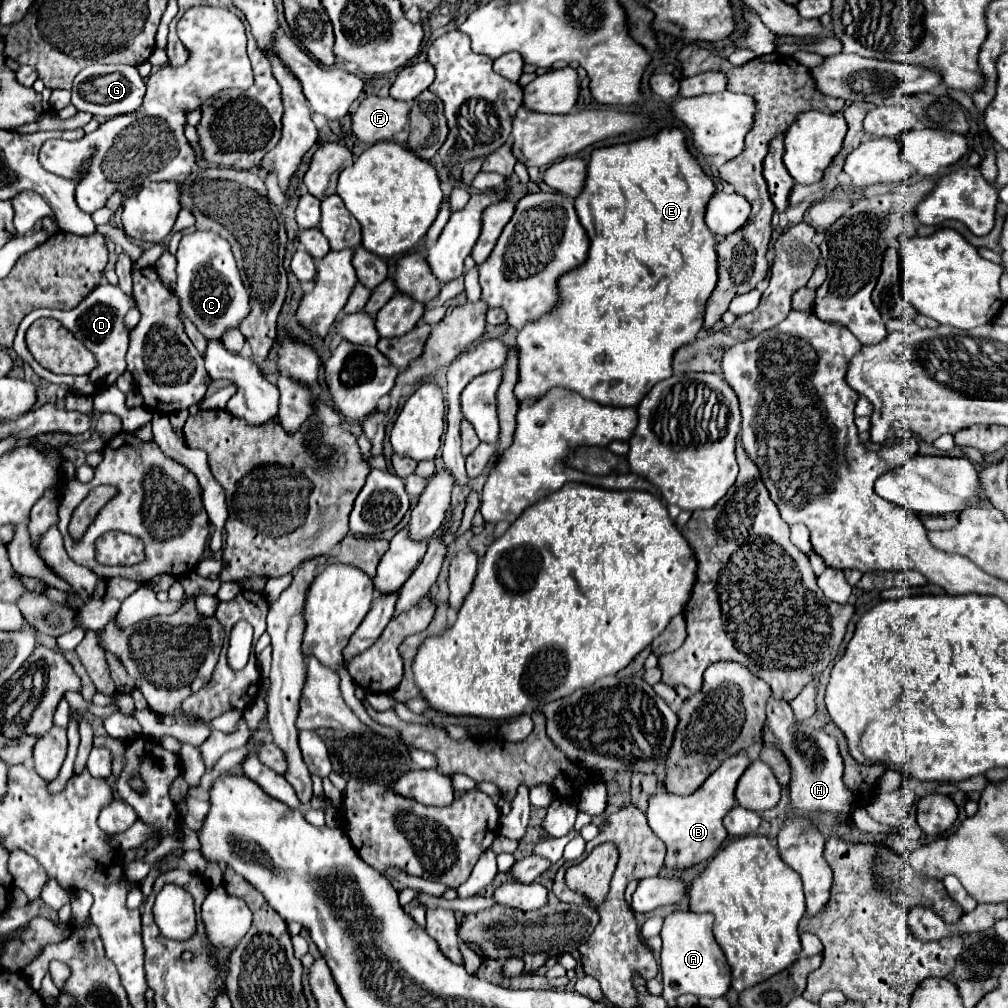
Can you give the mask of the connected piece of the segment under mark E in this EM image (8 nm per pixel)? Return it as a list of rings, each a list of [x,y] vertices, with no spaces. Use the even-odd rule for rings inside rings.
[[[664,128],[656,136],[648,136],[648,138],[642,138],[642,140],[636,140],[636,142],[618,144],[618,146],[610,146],[610,148],[600,148],[600,150],[592,152],[592,160],[588,164],[586,186],[584,186],[582,194],[574,200],[578,220],[580,220],[582,228],[586,230],[586,234],[590,238],[588,258],[578,268],[574,268],[574,270],[566,272],[564,276],[560,276],[560,282],[558,282],[560,298],[558,298],[556,306],[552,308],[552,312],[546,312],[544,316],[540,316],[534,322],[526,322],[526,326],[518,332],[520,380],[514,388],[518,400],[540,398],[548,390],[560,386],[560,388],[566,388],[566,390],[572,390],[572,392],[580,394],[586,400],[594,400],[598,404],[618,406],[618,408],[634,408],[634,406],[640,404],[640,400],[646,396],[646,392],[656,382],[672,376],[672,356],[678,348],[688,346],[696,340],[696,336],[698,336],[698,332],[702,330],[702,324],[704,324],[704,310],[706,310],[708,296],[716,288],[716,280],[718,280],[716,242],[714,242],[712,232],[704,224],[704,208],[706,208],[706,202],[710,200],[710,196],[714,194],[714,190],[716,190],[714,182],[702,172],[696,158],[688,152],[688,148],[684,144],[684,134],[678,128]]]

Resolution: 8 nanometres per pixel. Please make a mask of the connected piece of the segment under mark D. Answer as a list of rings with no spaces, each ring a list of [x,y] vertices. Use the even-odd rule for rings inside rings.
[[[100,284],[100,286],[92,292],[92,296],[88,296],[88,300],[84,300],[84,302],[82,302],[80,306],[76,306],[74,310],[68,310],[68,312],[66,312],[66,310],[46,310],[46,308],[44,308],[44,310],[34,310],[34,312],[30,312],[30,314],[22,320],[12,348],[14,348],[14,352],[16,352],[24,362],[28,362],[28,364],[32,366],[32,370],[34,370],[40,378],[44,378],[44,380],[48,380],[48,382],[54,382],[54,384],[62,384],[62,382],[64,382],[64,384],[66,384],[70,390],[74,390],[74,392],[80,392],[80,394],[86,394],[86,396],[94,396],[94,394],[102,392],[104,388],[112,386],[112,384],[116,382],[116,378],[118,378],[120,374],[124,374],[124,370],[126,370],[126,360],[124,360],[124,356],[126,356],[126,350],[128,350],[128,332],[126,332],[126,328],[124,328],[124,314],[130,310],[130,306],[134,306],[134,300],[130,300],[118,286]],[[42,316],[56,318],[64,328],[68,328],[70,332],[74,332],[76,338],[80,338],[88,348],[92,348],[92,352],[96,352],[96,358],[98,358],[98,368],[96,368],[94,372],[86,374],[86,376],[56,376],[56,374],[48,372],[46,368],[42,368],[40,364],[36,364],[36,360],[32,358],[32,354],[30,354],[28,348],[26,348],[24,334],[26,334],[26,330],[30,328],[30,324],[32,324],[36,318],[42,318]]]

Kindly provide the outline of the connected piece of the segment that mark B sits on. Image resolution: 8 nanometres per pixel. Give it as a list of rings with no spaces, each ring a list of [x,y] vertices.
[[[738,752],[726,758],[720,768],[708,776],[708,780],[690,796],[676,796],[668,792],[658,792],[650,798],[648,806],[648,824],[652,832],[666,844],[666,866],[672,870],[682,870],[702,860],[708,860],[716,848],[728,836],[726,828],[722,828],[724,816],[736,806],[734,790],[738,778],[750,766],[750,758],[746,752]]]

